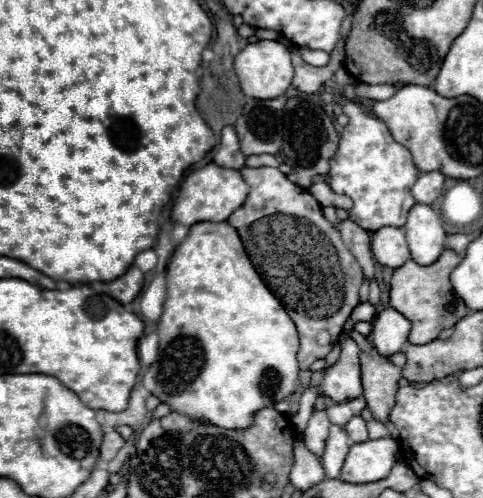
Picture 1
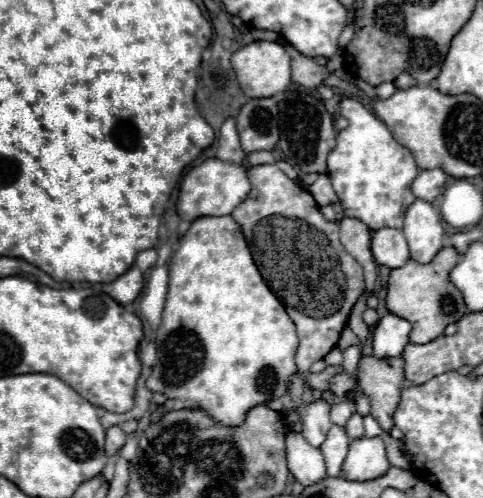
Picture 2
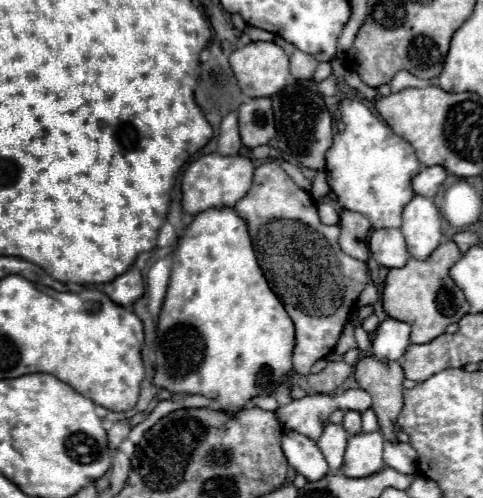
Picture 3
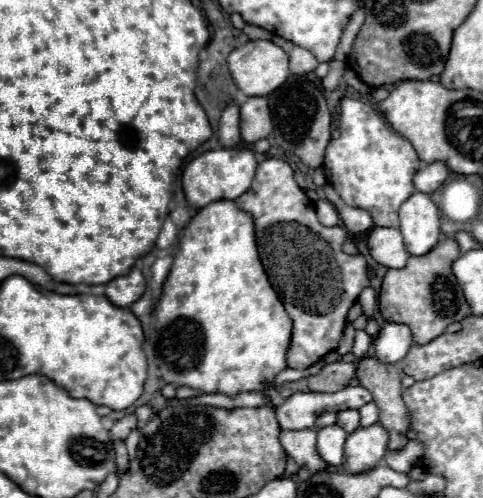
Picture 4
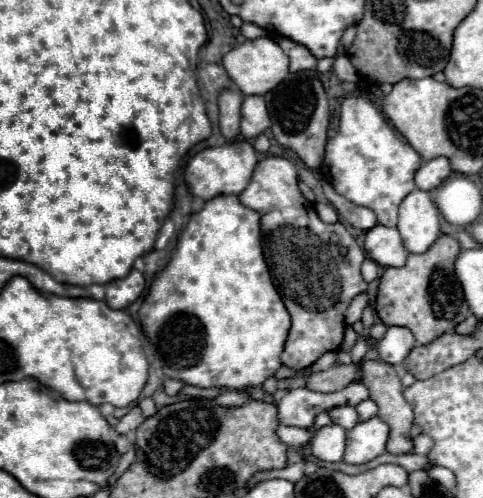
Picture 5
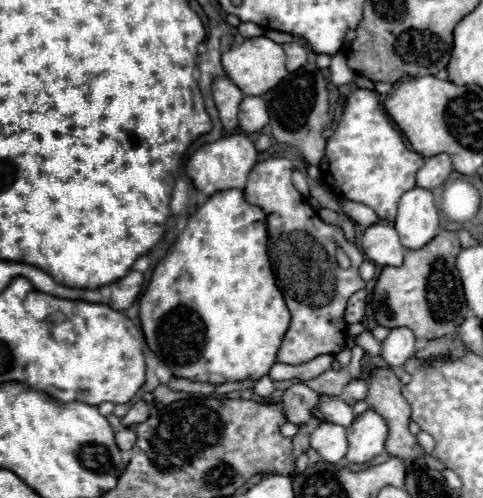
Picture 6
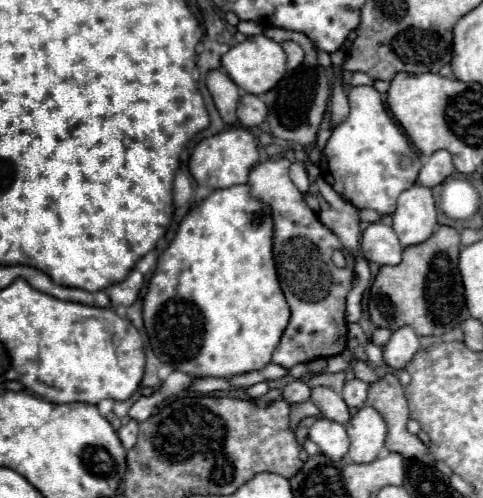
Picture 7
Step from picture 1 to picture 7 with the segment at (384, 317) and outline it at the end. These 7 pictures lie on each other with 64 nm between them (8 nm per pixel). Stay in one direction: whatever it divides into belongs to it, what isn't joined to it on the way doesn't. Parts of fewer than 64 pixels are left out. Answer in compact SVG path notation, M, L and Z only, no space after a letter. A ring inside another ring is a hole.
M404 326L392 332L392 338L384 346L384 360L392 368L404 368L418 352L418 348L420 348L420 338L414 334L412 328Z

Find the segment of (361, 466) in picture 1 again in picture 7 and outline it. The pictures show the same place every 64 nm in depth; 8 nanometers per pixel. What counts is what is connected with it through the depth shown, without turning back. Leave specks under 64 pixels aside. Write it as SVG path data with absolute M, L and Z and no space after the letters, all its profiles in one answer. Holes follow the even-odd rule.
M362 406L346 424L350 436L348 458L352 462L372 462L384 450L386 424L372 406Z

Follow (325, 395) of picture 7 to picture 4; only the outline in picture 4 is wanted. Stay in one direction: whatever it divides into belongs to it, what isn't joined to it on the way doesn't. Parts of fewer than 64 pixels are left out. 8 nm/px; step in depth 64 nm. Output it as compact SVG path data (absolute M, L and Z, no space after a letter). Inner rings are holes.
M344 410L344 412L338 412L338 426L342 426L348 434L354 432L358 426L360 426L360 414L358 410Z

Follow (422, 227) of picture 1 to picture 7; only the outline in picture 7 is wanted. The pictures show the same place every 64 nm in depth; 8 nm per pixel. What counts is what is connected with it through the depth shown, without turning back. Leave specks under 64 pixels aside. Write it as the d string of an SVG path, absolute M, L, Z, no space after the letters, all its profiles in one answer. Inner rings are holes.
M414 184L398 196L398 208L392 214L392 228L402 246L414 246L428 240L436 226L436 206L430 188Z

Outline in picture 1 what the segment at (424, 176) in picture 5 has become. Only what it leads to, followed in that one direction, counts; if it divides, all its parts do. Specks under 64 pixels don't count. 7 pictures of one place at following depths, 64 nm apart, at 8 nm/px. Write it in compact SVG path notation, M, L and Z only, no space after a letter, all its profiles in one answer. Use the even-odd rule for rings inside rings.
M424 172L418 176L416 184L412 186L412 196L416 198L416 202L432 204L442 194L444 180L446 176L442 172Z

